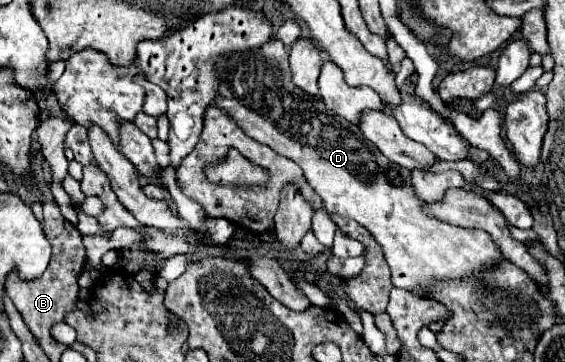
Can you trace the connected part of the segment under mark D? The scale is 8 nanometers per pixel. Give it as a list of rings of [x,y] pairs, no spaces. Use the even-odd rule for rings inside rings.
[[[270,40],[254,52],[224,56],[218,60],[218,70],[220,88],[216,94],[216,104],[224,108],[250,138],[294,160],[302,168],[308,184],[322,198],[330,216],[352,218],[374,236],[374,240],[382,246],[394,286],[404,290],[426,290],[430,294],[442,282],[478,276],[482,272],[498,268],[500,262],[504,262],[500,248],[494,244],[494,240],[490,240],[488,232],[450,226],[424,212],[420,208],[420,200],[414,196],[410,170],[382,156],[382,152],[378,152],[378,148],[374,148],[374,144],[364,138],[356,124],[330,112],[320,98],[310,96],[294,86],[290,80],[288,48],[280,40]]]

